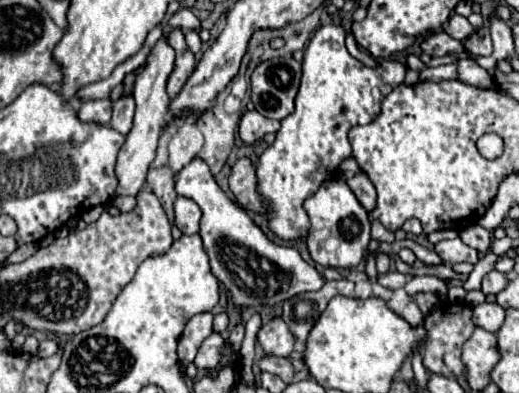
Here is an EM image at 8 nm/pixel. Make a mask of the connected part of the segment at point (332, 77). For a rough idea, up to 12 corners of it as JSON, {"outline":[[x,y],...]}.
{"outline":[[323,25],[295,113],[257,161],[281,239],[305,237],[303,201],[351,155],[407,65],[367,67]]}

